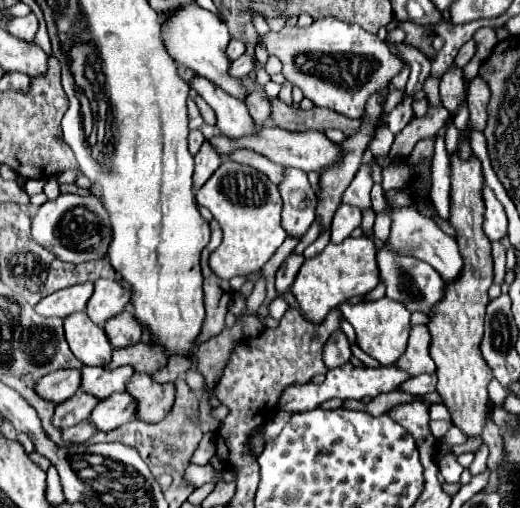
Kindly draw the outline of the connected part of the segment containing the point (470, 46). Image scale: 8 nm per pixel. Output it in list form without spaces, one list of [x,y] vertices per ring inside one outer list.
[[[468,40],[462,48],[460,48],[460,52],[458,52],[458,56],[456,56],[456,66],[460,66],[460,68],[464,68],[470,60],[472,60],[472,56],[476,54],[476,42],[474,40]]]

